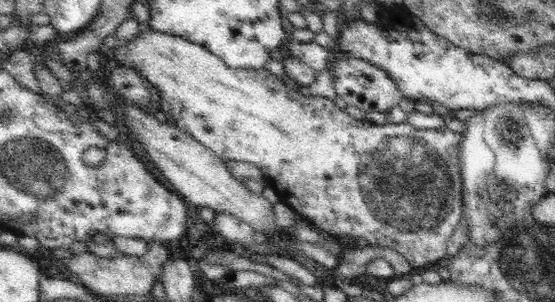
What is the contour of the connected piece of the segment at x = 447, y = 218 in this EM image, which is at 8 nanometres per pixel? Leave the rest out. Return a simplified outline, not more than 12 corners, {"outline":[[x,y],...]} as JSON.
{"outline":[[149,30],[108,56],[305,221],[447,254],[449,128],[371,123]]}

